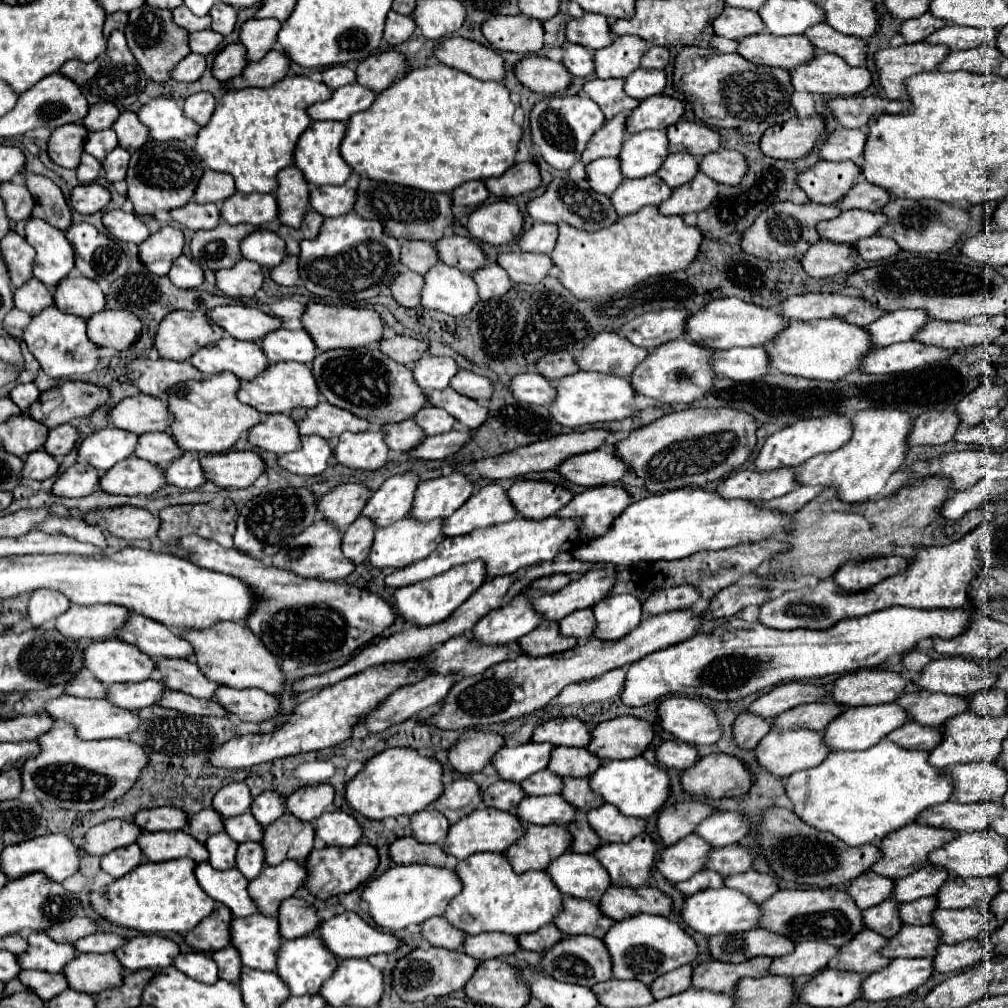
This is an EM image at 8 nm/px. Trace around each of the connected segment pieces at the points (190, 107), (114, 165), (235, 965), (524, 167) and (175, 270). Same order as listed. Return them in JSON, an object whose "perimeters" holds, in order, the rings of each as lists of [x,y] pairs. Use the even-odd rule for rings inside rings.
{"perimeters":[[[[196,93],[184,101],[184,115],[204,127],[214,113],[214,97],[210,93]]],[[[116,147],[114,151],[110,151],[106,155],[106,159],[102,161],[102,169],[104,169],[104,179],[108,183],[116,183],[122,181],[126,177],[126,167],[128,167],[128,151],[124,151],[122,147]]],[[[228,945],[228,947],[220,949],[220,951],[214,951],[214,953],[212,953],[212,959],[214,959],[216,965],[218,965],[218,977],[220,977],[220,979],[232,981],[232,983],[238,981],[242,963],[240,963],[238,951],[236,951],[232,945]]],[[[516,163],[504,175],[496,179],[486,179],[484,185],[496,197],[514,197],[532,191],[540,185],[540,171],[534,163]]],[[[184,255],[174,261],[168,277],[180,289],[194,289],[194,287],[200,287],[204,281],[202,267]]]]}

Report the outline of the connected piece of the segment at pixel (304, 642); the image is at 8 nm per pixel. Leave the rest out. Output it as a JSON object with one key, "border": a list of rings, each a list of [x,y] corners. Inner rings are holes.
{"border":[[[182,537],[176,543],[180,549],[194,553],[194,563],[200,567],[210,567],[234,575],[248,583],[260,597],[254,613],[248,617],[246,625],[262,639],[262,643],[280,659],[294,659],[294,647],[298,661],[330,661],[354,655],[360,647],[374,641],[382,631],[386,631],[394,619],[396,609],[380,595],[338,581],[318,581],[292,575],[290,571],[280,571],[278,567],[264,565],[250,555],[236,549],[224,549],[216,541],[206,541],[202,537]]]}

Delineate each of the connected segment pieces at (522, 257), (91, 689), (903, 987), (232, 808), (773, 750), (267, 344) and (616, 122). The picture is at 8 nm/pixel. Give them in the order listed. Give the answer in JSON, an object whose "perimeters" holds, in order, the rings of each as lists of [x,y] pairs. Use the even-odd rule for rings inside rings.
{"perimeters":[[[[508,251],[496,257],[496,263],[506,269],[514,283],[540,283],[546,273],[552,269],[550,257],[542,257],[538,253],[518,253]]],[[[85,668],[80,669],[75,677],[68,683],[66,693],[74,697],[104,697],[108,691],[106,683],[100,683],[94,675]]],[[[892,959],[880,971],[868,975],[862,981],[862,999],[866,1001],[886,1001],[892,997],[902,997],[916,987],[920,987],[932,975],[932,959]]],[[[230,783],[214,795],[212,807],[222,817],[234,817],[234,815],[248,811],[250,803],[252,803],[252,797],[250,797],[250,789],[246,787],[246,783]]],[[[770,731],[754,749],[756,761],[762,769],[766,769],[774,777],[790,777],[796,771],[816,767],[824,761],[824,757],[830,753],[828,747],[822,745],[822,733],[818,731]]],[[[276,329],[260,341],[264,355],[268,355],[268,363],[278,361],[298,361],[298,363],[312,363],[316,357],[316,345],[304,329],[290,331],[290,329]]],[[[618,113],[614,119],[606,121],[604,127],[596,131],[596,135],[592,135],[592,141],[588,141],[588,147],[584,149],[580,163],[588,165],[590,161],[600,157],[616,157],[624,141],[624,123],[626,113]]]]}

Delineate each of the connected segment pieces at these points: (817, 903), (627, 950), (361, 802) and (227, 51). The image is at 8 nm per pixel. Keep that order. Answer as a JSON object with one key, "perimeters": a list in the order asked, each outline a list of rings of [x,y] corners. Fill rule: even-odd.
{"perimeters":[[[[784,889],[776,891],[776,895],[760,903],[760,927],[776,935],[788,937],[794,943],[802,941],[804,929],[804,941],[822,941],[834,947],[842,947],[858,931],[864,929],[864,923],[860,909],[846,891],[834,889],[832,893],[826,889]]],[[[636,915],[616,921],[602,941],[612,959],[612,975],[616,979],[636,979],[646,985],[672,969],[692,963],[698,955],[694,939],[680,925],[658,915]]],[[[386,749],[364,763],[364,769],[346,783],[346,803],[366,819],[412,815],[426,809],[442,793],[442,767],[436,759],[422,757],[414,749]]],[[[226,45],[224,49],[218,51],[218,55],[214,57],[212,63],[212,75],[218,81],[230,81],[236,75],[242,73],[246,65],[246,57],[244,57],[244,47],[238,45]]]]}

